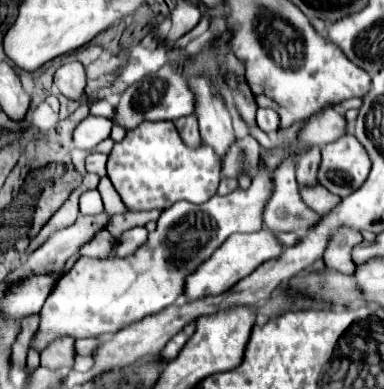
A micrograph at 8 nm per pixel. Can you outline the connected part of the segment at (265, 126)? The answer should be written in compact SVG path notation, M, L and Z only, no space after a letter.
M260 108L258 110L258 116L256 116L256 122L258 126L266 132L266 134L272 134L278 130L278 114L274 110L268 110L268 108Z

